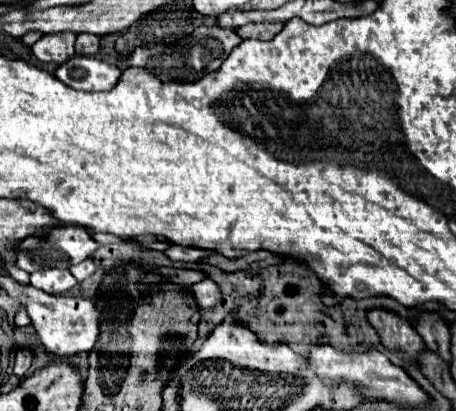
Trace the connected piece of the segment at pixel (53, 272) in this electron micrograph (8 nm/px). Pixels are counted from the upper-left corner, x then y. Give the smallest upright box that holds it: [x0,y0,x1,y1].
[31,269,77,295]

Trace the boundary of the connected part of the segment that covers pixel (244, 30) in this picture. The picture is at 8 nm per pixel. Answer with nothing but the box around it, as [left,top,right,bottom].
[235,23,283,41]

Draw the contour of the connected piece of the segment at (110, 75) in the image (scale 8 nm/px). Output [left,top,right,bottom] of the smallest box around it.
[55,55,121,91]

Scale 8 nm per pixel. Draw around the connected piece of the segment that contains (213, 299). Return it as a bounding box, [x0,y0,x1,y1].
[189,279,221,307]

